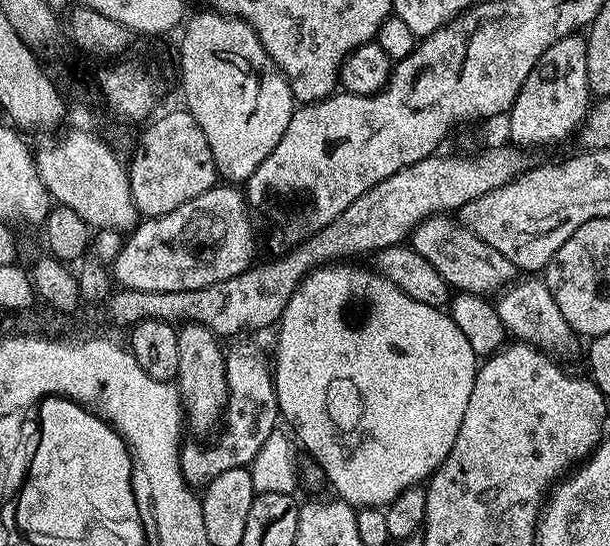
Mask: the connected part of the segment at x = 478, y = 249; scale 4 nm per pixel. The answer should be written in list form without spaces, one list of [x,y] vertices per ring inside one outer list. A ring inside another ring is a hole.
[[[454,216],[426,218],[415,228],[408,242],[416,253],[430,262],[446,285],[458,292],[494,296],[511,285],[520,274],[512,260],[508,260],[508,256],[500,256],[496,248],[484,244],[480,236],[461,225],[459,219]]]

